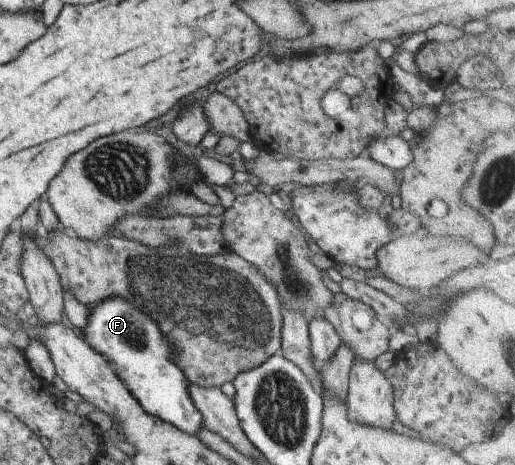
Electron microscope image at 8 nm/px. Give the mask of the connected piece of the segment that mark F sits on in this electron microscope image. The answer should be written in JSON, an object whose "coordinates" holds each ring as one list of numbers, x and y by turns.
{"coordinates":[[109,296,87,307,86,322,80,329,81,337,108,363,141,409,186,434,198,437,203,417,190,398,188,379,172,362,174,351,158,323,121,296]]}

